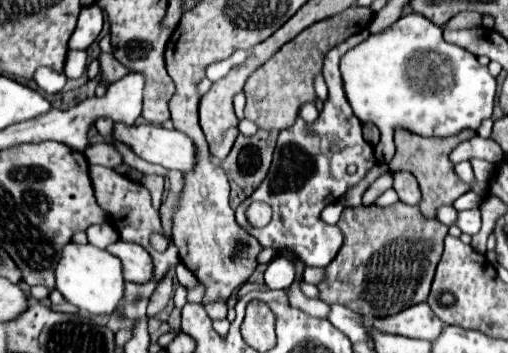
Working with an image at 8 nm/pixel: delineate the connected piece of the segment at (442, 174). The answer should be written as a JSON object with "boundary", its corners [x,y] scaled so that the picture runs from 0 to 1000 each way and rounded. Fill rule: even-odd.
{"boundary":[[[793,363],[778,368],[778,414],[781,431],[774,442],[774,453],[766,459],[766,476],[789,476],[789,482],[805,482],[829,527],[829,550],[833,567],[825,578],[829,601],[837,618],[856,618],[856,601],[864,584],[876,578],[892,578],[907,550],[919,544],[915,521],[904,521],[904,510],[896,510],[896,487],[892,470],[884,459],[884,431],[892,425],[892,414],[900,414],[900,402],[923,397],[931,385],[931,368],[907,368],[896,385],[876,385],[876,391],[860,391],[860,385],[825,385],[825,380],[809,380]]]}

